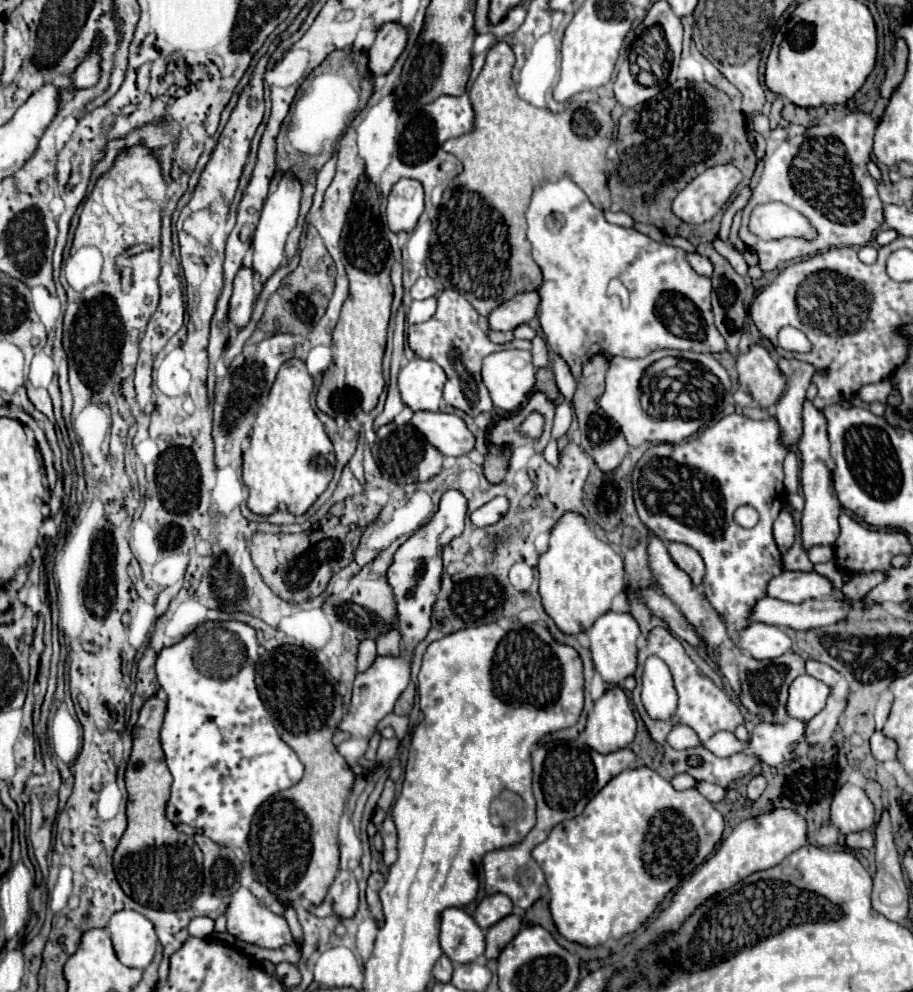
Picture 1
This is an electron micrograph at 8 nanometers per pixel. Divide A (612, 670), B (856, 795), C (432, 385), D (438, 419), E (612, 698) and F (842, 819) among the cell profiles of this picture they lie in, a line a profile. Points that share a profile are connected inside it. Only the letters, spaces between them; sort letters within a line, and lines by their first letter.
A
B F
C
D
E

